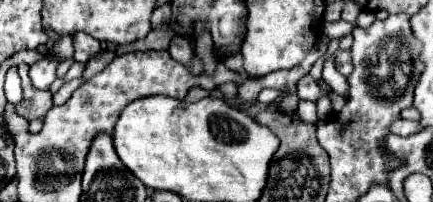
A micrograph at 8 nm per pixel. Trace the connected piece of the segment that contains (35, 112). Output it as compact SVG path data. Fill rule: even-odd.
M21 63L21 65L17 65L17 71L19 71L19 77L23 81L23 101L17 105L17 113L21 117L25 117L27 121L43 119L45 113L53 105L51 93L49 91L37 91L31 85L31 81L29 81L29 65Z

